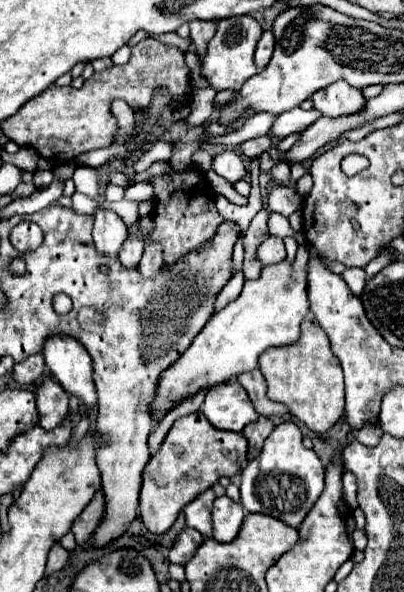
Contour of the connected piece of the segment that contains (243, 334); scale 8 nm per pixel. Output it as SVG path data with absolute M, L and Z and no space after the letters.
M299 245L293 263L285 259L281 263L267 265L261 269L257 279L245 281L241 295L225 309L215 313L205 323L203 331L199 331L199 335L193 339L191 347L167 371L163 371L151 413L163 419L165 413L175 407L175 403L193 397L199 389L209 389L229 381L239 373L255 369L259 355L267 347L295 343L299 339L299 325L309 313L307 261L309 249Z

